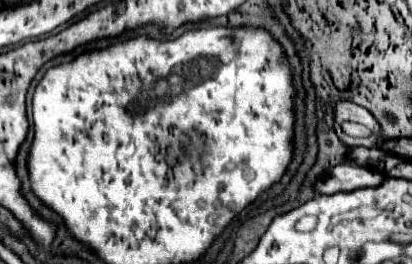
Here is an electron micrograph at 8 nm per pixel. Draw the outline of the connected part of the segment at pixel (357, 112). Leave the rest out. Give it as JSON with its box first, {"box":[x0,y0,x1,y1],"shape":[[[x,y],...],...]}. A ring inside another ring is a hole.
{"box":[333,101,379,147],"shape":[[[341,101],[333,107],[333,131],[337,133],[337,137],[347,145],[347,147],[375,147],[379,141],[379,127],[377,121],[373,119],[373,115],[369,115],[369,111],[365,111],[363,107],[351,103],[351,101]],[[343,121],[355,121],[361,123],[369,129],[369,137],[349,137],[343,129],[341,123]]]}

